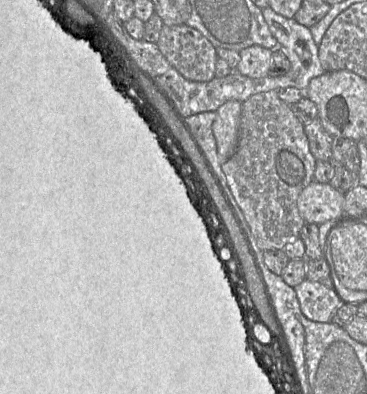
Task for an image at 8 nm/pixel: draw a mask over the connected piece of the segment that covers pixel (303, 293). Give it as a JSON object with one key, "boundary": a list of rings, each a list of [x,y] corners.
{"boundary":[[[305,279],[299,285],[294,287],[294,289],[300,302],[301,311],[309,320],[315,322],[332,322],[335,312],[342,305],[337,292],[323,283]]]}

